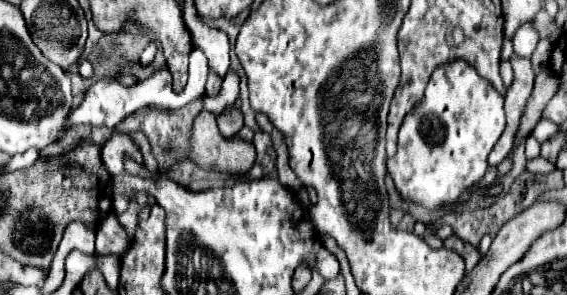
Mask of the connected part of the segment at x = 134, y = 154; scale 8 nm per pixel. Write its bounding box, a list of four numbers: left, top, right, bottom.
[101,136,143,174]

